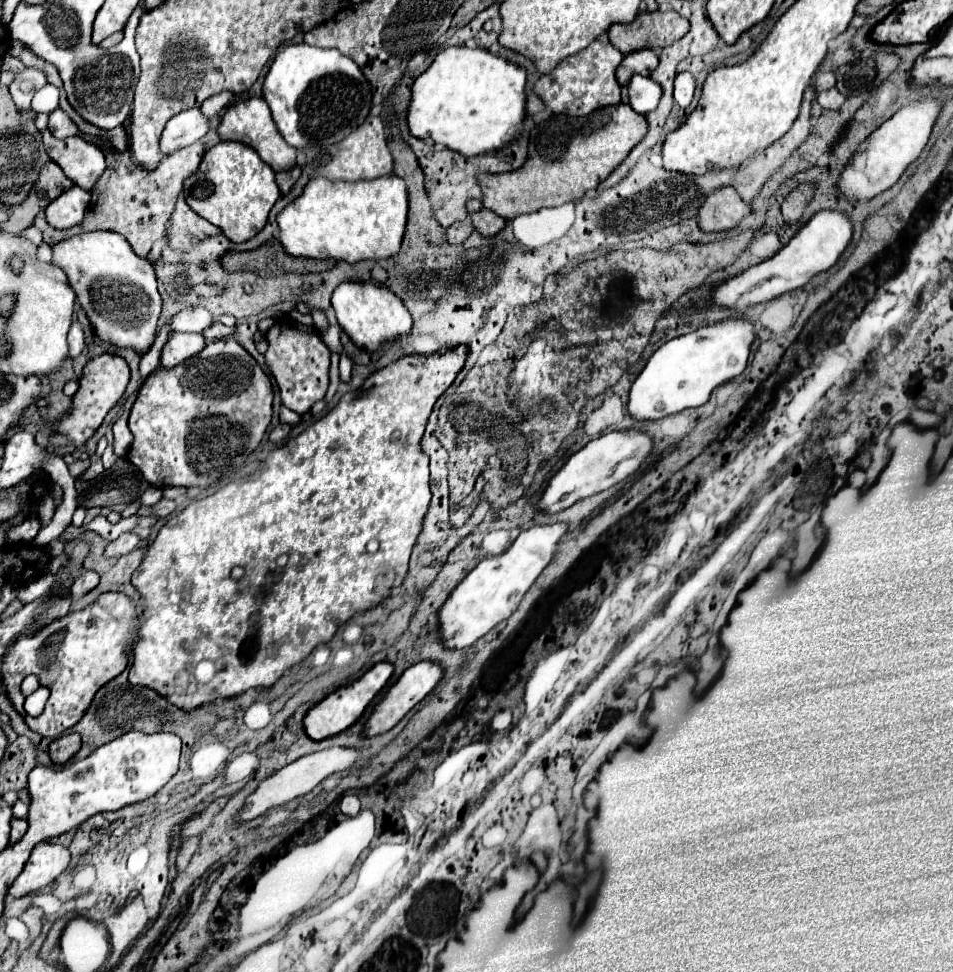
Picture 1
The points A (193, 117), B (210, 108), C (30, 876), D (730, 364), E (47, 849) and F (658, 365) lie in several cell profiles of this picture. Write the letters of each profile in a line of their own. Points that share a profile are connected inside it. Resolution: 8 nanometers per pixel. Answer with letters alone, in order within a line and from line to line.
A
B
C E
D F

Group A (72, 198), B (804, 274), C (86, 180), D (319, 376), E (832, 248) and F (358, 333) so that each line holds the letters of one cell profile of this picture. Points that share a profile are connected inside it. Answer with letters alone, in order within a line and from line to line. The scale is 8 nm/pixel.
A
B E
C
D
F

